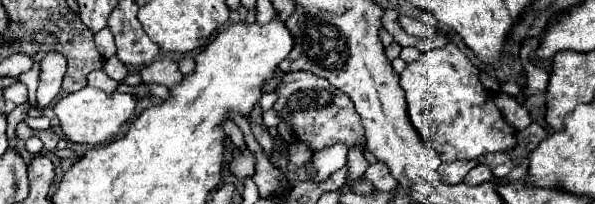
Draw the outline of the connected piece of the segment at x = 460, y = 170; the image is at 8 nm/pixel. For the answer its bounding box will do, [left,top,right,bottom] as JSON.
[439,161,477,185]

